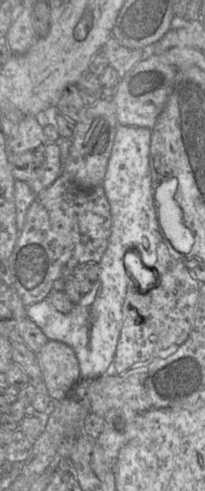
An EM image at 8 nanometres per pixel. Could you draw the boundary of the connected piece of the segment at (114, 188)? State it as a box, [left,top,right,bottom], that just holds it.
[26,124,164,379]

